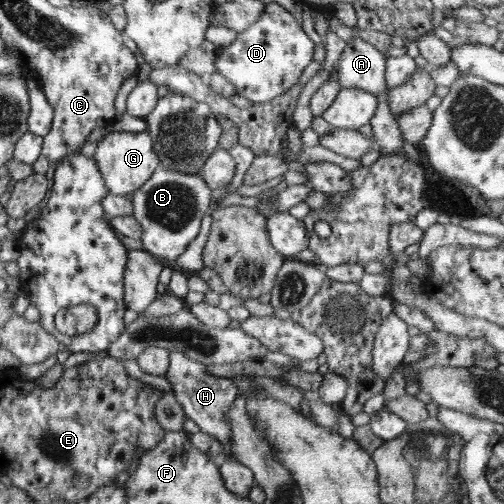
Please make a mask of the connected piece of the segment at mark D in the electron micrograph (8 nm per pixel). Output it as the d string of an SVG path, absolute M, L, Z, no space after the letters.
M271 3L247 30L238 33L228 46L216 50L217 73L235 87L237 95L252 103L268 102L299 83L306 66L313 61L314 42L304 33L292 14Z

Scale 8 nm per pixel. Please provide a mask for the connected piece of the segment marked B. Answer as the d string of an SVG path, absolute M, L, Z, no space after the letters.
M159 164L152 176L133 193L132 216L143 231L140 236L143 250L162 259L164 264L174 266L176 257L186 251L200 233L201 221L211 208L211 188L201 175L184 174Z

